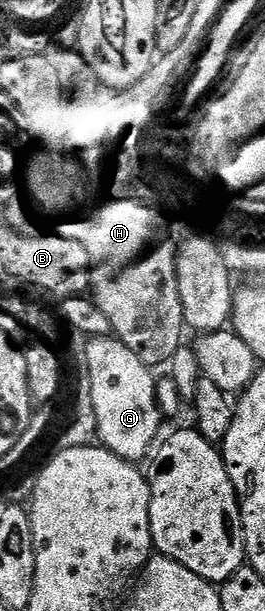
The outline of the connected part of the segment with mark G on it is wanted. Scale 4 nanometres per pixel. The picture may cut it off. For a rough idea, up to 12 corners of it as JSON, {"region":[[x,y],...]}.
{"region":[[113,338],[85,350],[100,445],[141,464],[161,430],[154,371]]}

